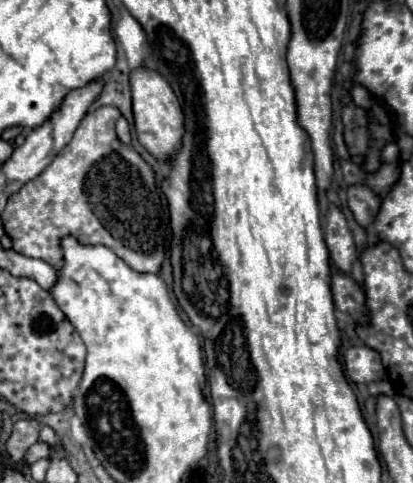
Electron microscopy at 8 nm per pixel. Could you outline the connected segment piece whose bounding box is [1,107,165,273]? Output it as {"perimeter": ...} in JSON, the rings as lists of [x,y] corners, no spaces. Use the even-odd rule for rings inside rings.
{"perimeter":[[[99,107],[97,111],[87,113],[73,139],[59,151],[51,165],[35,179],[25,183],[17,193],[13,193],[1,213],[5,233],[13,241],[13,251],[25,257],[37,257],[47,261],[51,267],[63,267],[63,249],[61,239],[71,235],[81,245],[105,245],[117,257],[121,257],[131,269],[145,273],[159,273],[165,259],[165,245],[159,235],[157,207],[163,207],[163,201],[157,191],[155,173],[149,163],[131,147],[119,141],[115,133],[115,123],[121,117],[117,107]]]}

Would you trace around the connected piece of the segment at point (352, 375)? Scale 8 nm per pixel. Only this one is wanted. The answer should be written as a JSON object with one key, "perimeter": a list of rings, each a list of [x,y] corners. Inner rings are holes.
{"perimeter":[[[349,347],[343,355],[345,375],[355,383],[381,381],[385,369],[381,369],[381,357],[371,347]],[[383,371],[383,375],[381,375]]]}

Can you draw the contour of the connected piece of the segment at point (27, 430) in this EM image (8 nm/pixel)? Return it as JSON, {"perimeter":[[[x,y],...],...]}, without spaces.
{"perimeter":[[[19,419],[15,423],[15,429],[11,433],[11,437],[7,439],[7,447],[5,447],[5,457],[11,463],[19,463],[27,449],[39,439],[39,425],[31,419]]]}

